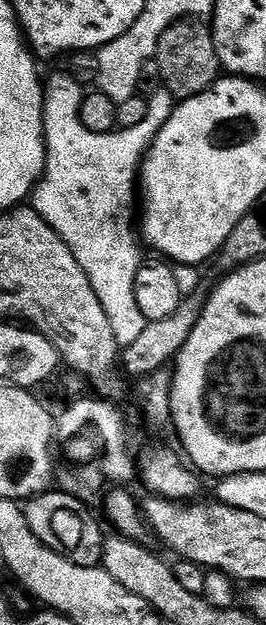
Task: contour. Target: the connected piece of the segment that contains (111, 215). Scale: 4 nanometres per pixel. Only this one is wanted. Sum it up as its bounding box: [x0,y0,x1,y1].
[30,72,178,348]

